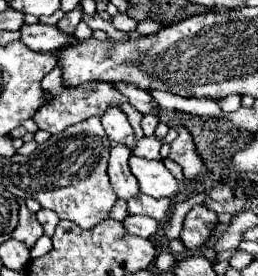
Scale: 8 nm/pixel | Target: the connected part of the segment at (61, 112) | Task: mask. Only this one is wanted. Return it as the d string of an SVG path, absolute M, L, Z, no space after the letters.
M56 65L50 73L45 75L41 81L43 89L47 89L49 93L53 93L55 101L51 105L45 105L45 109L37 111L37 117L33 117L33 121L37 123L39 129L45 129L53 135L61 133L63 129L67 129L69 125L75 125L79 121L85 121L89 117L101 117L101 113L105 113L105 109L109 109L109 105L121 105L121 109L125 109L125 115L131 123L131 127L135 129L135 137L141 139L143 131L141 131L141 119L143 115L137 113L137 109L133 109L133 105L129 105L129 101L125 101L125 97L121 97L119 89L111 83L83 83L79 87L63 87L61 77L61 68Z

